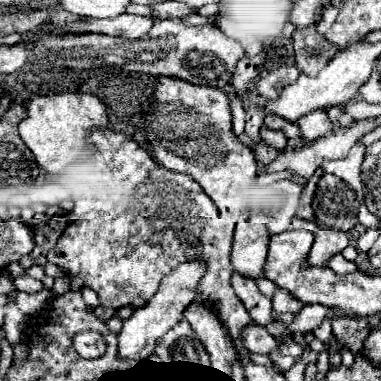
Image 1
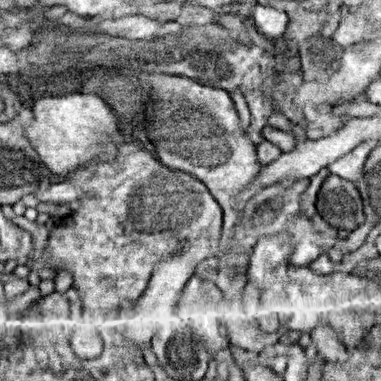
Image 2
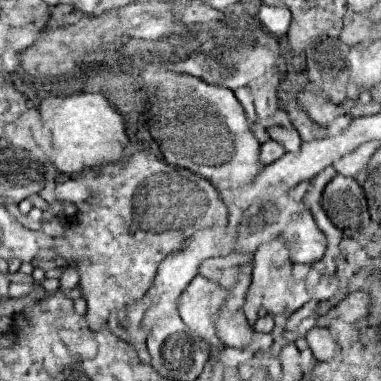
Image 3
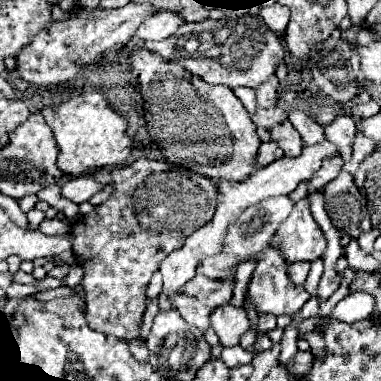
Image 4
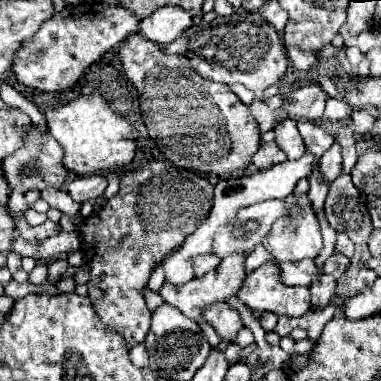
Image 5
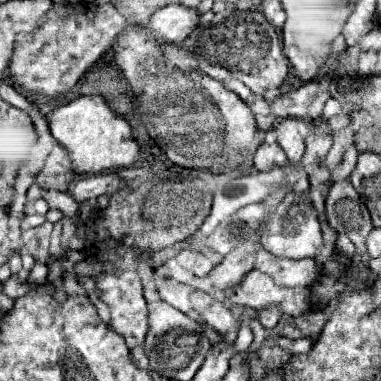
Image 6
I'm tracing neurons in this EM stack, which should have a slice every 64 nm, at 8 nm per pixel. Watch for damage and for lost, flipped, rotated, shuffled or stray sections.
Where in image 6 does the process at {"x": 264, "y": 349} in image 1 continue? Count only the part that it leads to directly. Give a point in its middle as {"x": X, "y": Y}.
{"x": 219, "y": 318}

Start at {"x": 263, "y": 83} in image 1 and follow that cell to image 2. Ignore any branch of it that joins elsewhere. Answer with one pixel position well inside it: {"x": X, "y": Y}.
{"x": 284, "y": 92}

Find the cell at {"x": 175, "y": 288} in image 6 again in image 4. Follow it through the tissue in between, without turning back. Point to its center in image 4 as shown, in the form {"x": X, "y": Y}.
{"x": 194, "y": 303}

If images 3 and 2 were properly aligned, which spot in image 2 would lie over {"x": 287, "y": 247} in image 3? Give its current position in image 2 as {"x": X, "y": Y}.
{"x": 282, "y": 248}

